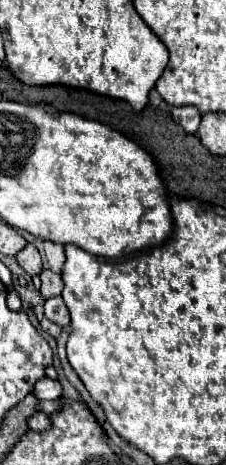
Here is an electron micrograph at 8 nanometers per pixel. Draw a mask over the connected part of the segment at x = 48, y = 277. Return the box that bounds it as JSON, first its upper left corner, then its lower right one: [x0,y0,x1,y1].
[40,271,64,299]

